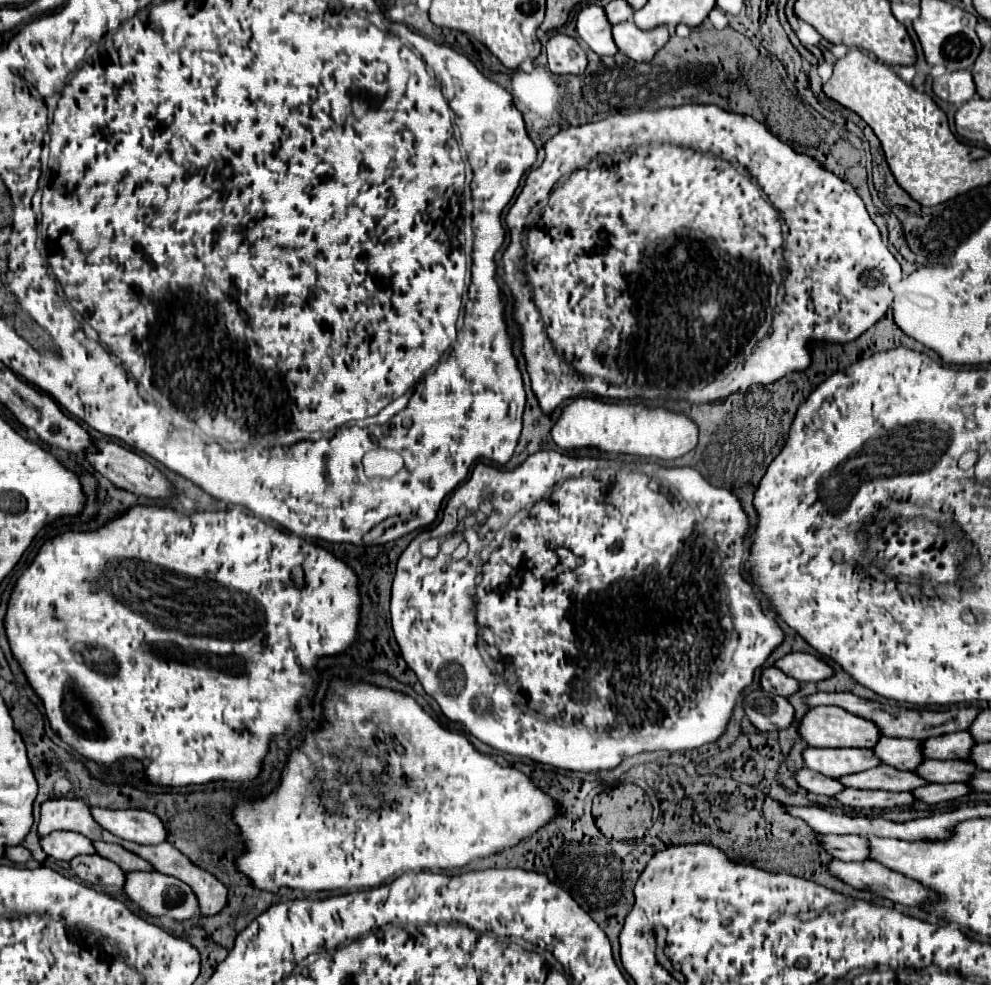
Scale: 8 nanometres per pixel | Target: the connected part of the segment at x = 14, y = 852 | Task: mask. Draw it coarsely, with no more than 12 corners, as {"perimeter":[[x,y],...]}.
{"perimeter":[[14,846],[6,850],[6,856],[24,864],[30,860],[30,850],[24,846]]}

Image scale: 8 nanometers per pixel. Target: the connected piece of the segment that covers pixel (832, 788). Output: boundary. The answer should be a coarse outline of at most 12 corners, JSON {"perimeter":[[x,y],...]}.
{"perimeter":[[802,768],[796,782],[814,794],[834,796],[846,790],[842,782]]}

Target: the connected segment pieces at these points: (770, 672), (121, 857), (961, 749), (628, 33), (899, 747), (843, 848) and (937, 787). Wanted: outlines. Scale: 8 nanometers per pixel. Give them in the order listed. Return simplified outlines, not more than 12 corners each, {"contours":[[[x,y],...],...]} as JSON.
{"contours":[[[766,668],[760,676],[762,690],[792,696],[800,690],[798,680],[778,668]],[[94,842],[96,852],[124,872],[150,872],[148,862],[118,844]],[[954,732],[922,742],[924,758],[966,758],[974,740]],[[632,20],[612,28],[616,46],[648,62],[668,42],[668,28],[640,30]],[[880,738],[882,764],[916,770],[924,762],[918,740]],[[822,836],[824,848],[838,860],[870,860],[862,836]],[[966,782],[928,784],[914,790],[926,804],[962,798],[974,790]]]}

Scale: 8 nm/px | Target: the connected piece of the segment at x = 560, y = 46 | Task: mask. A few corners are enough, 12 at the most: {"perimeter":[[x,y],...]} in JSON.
{"perimeter":[[566,34],[546,44],[554,74],[582,74],[586,50]]}

